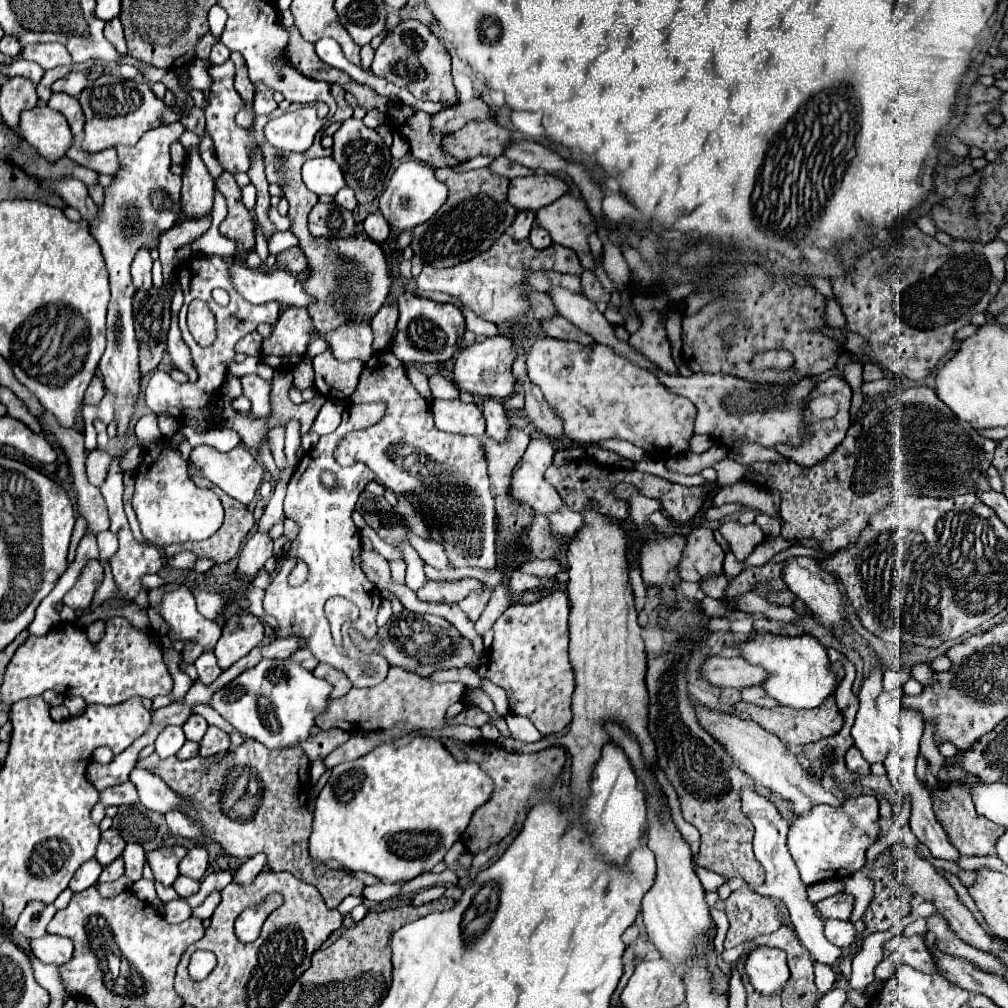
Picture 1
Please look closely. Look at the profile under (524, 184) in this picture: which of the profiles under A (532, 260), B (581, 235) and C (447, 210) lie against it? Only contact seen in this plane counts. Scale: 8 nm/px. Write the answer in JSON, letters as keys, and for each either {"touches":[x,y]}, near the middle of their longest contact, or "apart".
{"A":"apart","B":{"touches":[551,202]},"C":{"touches":[507,199]}}

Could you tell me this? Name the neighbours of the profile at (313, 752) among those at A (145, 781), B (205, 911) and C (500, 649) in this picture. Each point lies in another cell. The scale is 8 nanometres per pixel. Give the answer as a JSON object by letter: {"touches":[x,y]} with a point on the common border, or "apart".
{"A":"apart","B":"apart","C":"apart"}

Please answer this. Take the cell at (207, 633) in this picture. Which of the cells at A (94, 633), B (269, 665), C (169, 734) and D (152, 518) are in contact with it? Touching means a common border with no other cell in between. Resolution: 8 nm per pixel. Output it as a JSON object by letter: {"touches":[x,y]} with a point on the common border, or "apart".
{"A":"apart","B":"apart","C":"apart","D":"apart"}

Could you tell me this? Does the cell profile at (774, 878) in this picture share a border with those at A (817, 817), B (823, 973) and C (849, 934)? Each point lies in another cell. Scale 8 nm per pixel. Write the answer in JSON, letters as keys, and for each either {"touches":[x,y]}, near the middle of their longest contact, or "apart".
{"A":{"touches":[793,859]},"B":{"touches":[824,963]},"C":{"touches":[829,939]}}

